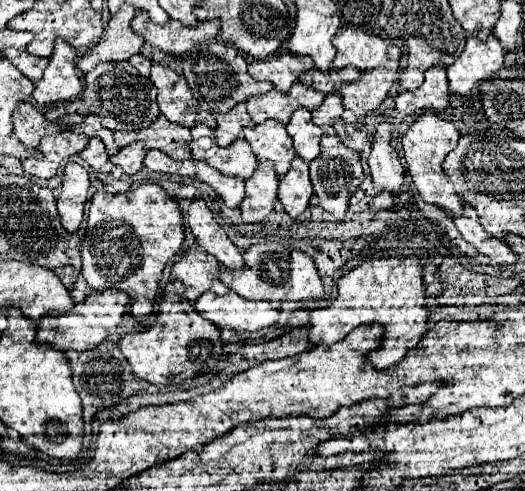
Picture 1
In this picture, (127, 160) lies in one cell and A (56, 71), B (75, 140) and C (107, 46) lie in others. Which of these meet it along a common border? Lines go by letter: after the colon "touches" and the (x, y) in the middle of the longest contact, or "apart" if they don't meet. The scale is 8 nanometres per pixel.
A: apart
B: apart
C: apart

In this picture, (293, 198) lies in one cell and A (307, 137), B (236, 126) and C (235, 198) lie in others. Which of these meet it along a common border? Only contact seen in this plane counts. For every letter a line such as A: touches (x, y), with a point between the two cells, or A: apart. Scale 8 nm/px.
A: touches (302, 158)
B: apart
C: apart

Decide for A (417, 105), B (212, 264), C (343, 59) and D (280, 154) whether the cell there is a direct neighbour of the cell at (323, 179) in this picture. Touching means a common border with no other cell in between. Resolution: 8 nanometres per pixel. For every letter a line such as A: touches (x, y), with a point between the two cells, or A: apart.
A: apart
B: apart
C: apart
D: apart

